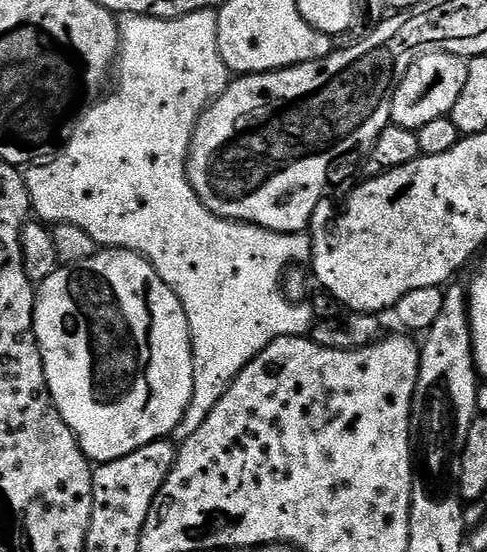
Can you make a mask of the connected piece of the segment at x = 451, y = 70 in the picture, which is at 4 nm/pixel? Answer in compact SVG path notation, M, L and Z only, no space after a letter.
M429 51L415 59L402 81L396 84L392 98L392 123L397 127L418 129L426 125L426 121L434 121L443 115L451 116L454 101L458 101L458 93L462 93L462 85L466 85L467 68L468 64L461 56L445 51Z

